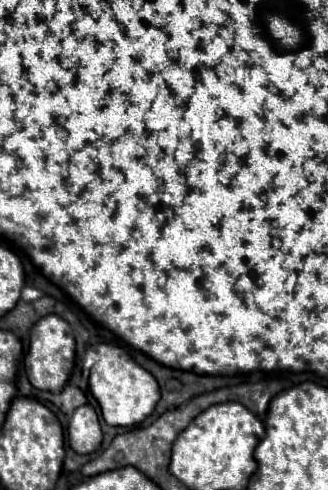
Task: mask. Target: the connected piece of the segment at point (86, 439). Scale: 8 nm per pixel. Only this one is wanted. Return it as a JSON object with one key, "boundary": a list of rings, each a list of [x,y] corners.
{"boundary":[[[90,404],[76,408],[76,412],[72,414],[68,424],[68,440],[70,448],[78,454],[90,454],[100,446],[102,430],[96,410]]]}

